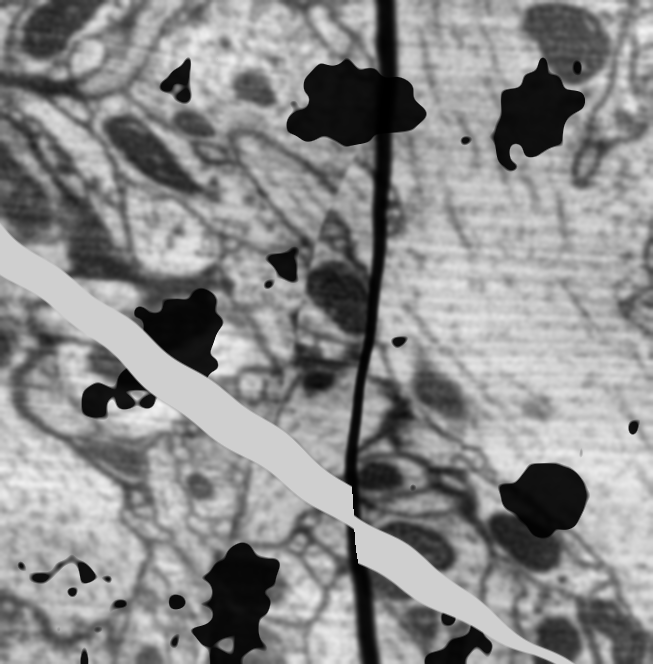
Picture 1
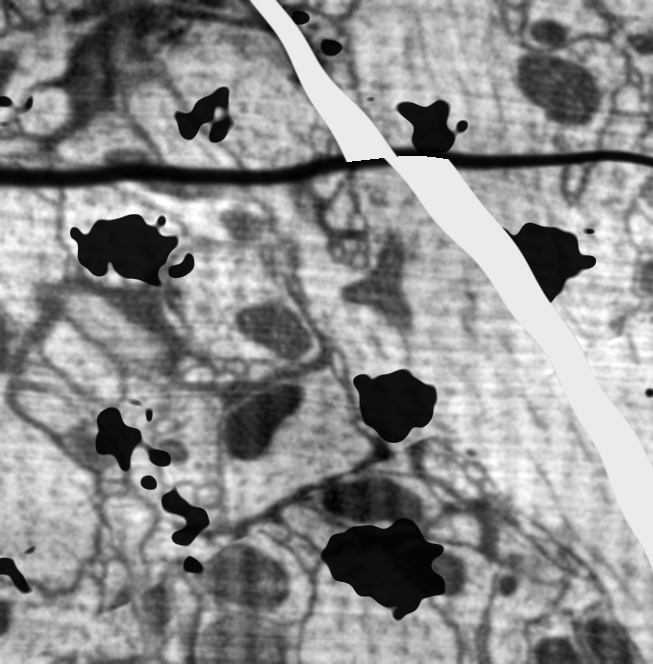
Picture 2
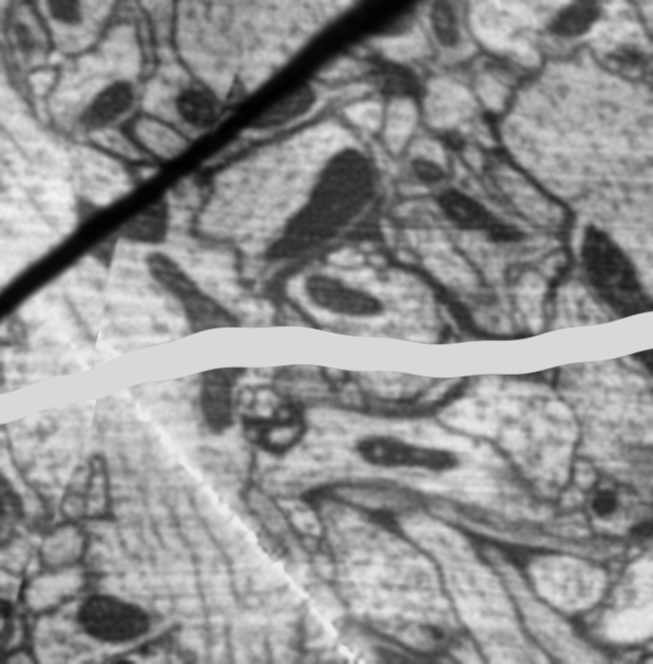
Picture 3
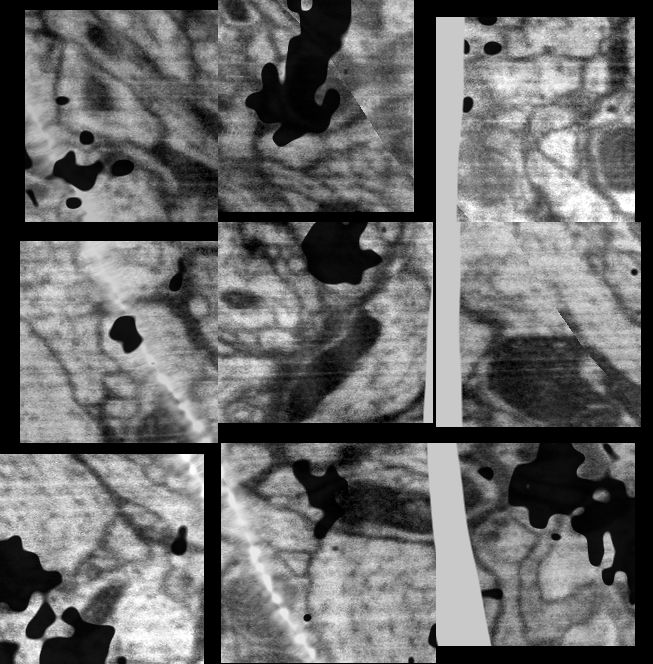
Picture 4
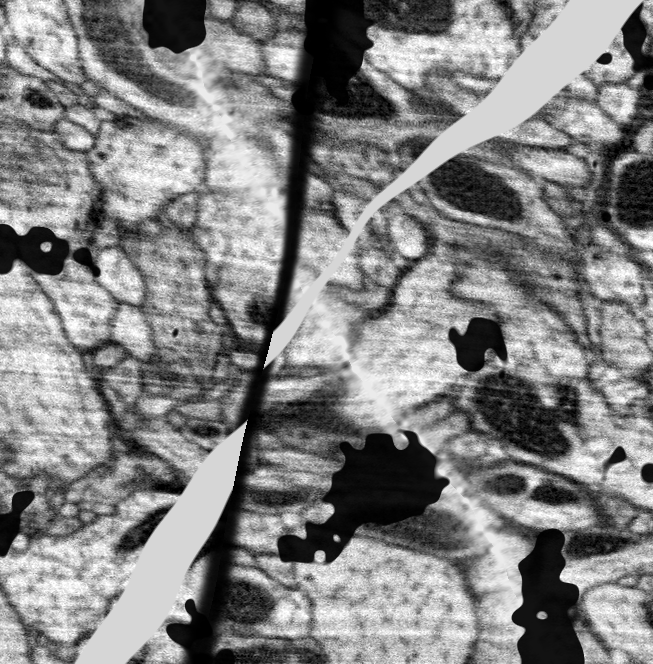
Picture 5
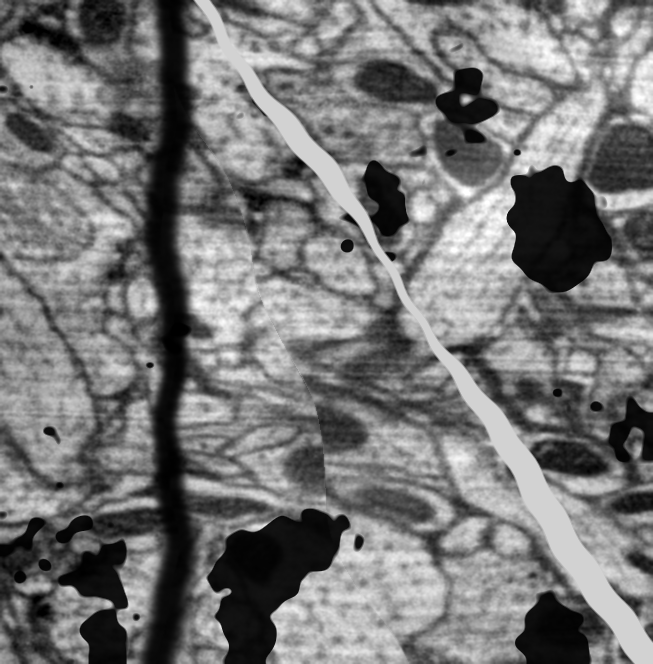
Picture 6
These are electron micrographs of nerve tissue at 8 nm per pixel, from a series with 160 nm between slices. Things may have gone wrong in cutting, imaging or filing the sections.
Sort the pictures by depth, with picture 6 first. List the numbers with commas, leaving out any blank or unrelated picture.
6, 5, 4, 3, 2, 1

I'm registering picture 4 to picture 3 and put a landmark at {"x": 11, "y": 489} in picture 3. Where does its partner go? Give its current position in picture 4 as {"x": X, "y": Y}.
{"x": 610, "y": 180}

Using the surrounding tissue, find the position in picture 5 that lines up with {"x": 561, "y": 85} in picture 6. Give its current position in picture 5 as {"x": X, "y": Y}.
{"x": 583, "y": 124}

